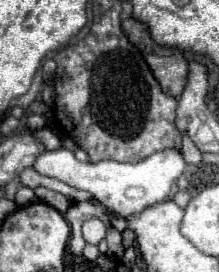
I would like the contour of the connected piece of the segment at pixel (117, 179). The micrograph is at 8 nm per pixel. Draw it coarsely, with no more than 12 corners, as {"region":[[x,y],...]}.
{"region":[[62,146],[34,170],[116,214],[162,202],[186,170],[180,148],[138,164],[84,164]]}

